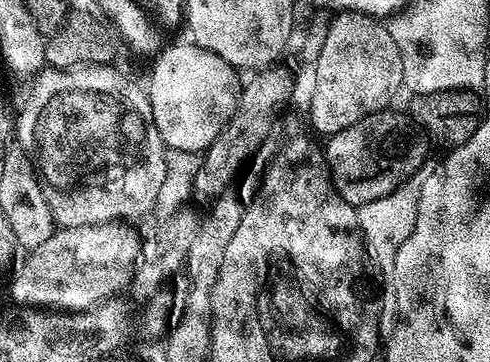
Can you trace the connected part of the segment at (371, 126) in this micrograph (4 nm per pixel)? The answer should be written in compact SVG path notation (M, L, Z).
M395 110L374 112L372 116L361 118L361 122L345 126L345 130L337 130L337 134L326 137L325 155L327 168L331 172L331 185L338 190L345 202L358 206L373 202L377 198L385 198L393 190L400 188L409 177L420 171L419 167L427 160L429 140L426 135L418 131L411 132L412 125L408 117L403 116L398 116Z

